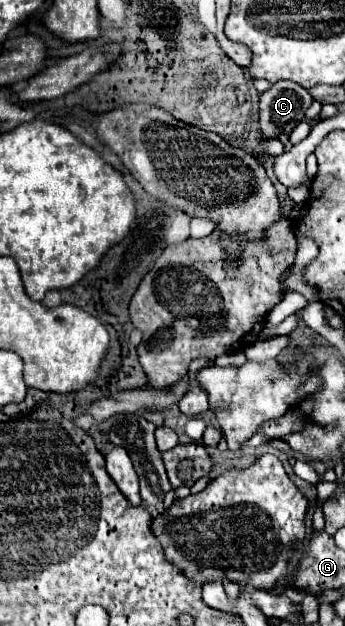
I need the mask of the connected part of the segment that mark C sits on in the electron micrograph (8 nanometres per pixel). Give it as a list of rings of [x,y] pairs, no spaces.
[[[277,81],[259,101],[259,125],[263,135],[279,137],[279,133],[291,133],[305,117],[313,97],[307,89],[293,81]]]

